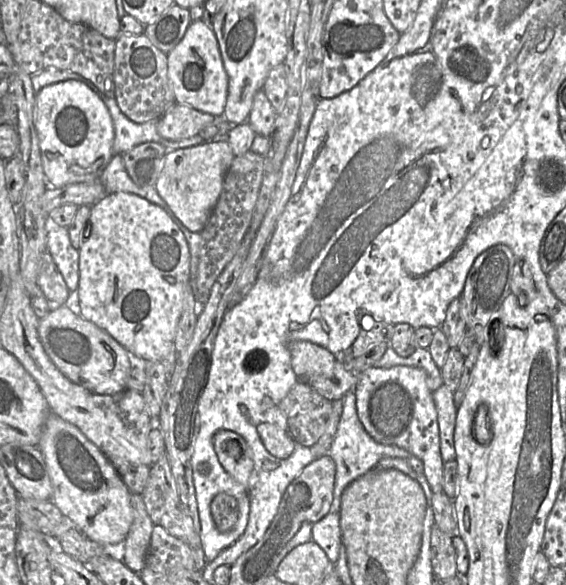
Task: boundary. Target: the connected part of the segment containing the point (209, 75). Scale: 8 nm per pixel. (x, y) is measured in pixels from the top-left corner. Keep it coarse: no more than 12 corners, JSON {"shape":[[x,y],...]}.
{"shape":[[192,21],[167,54],[176,103],[224,118],[228,75],[217,37]]}

